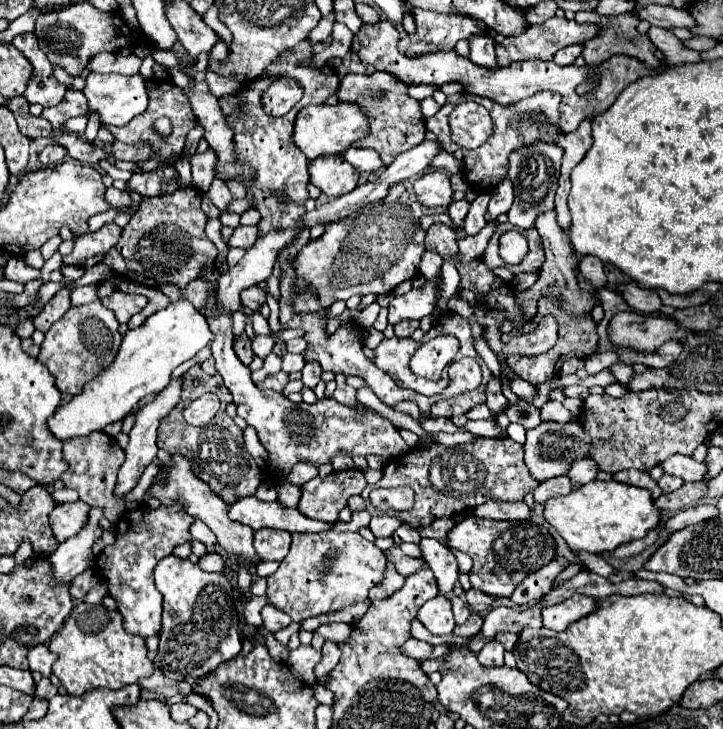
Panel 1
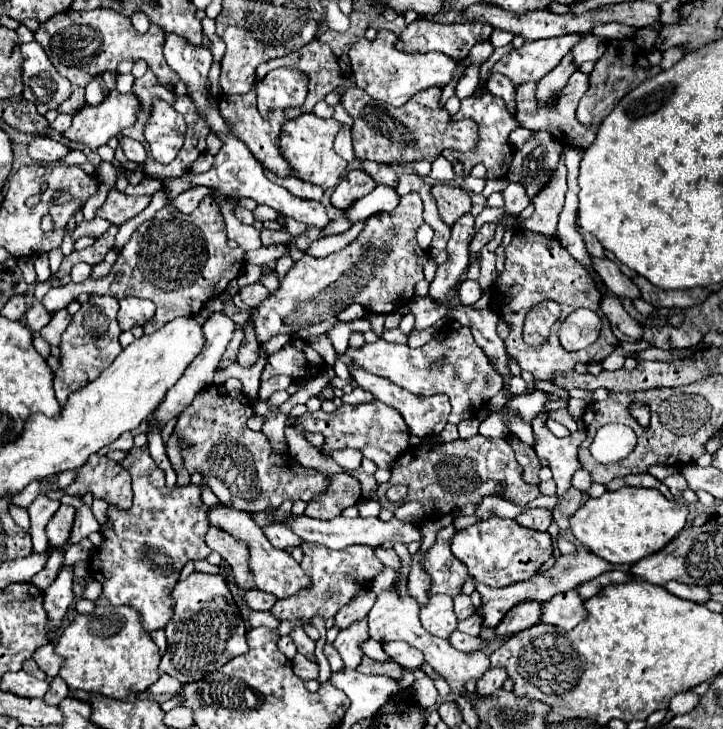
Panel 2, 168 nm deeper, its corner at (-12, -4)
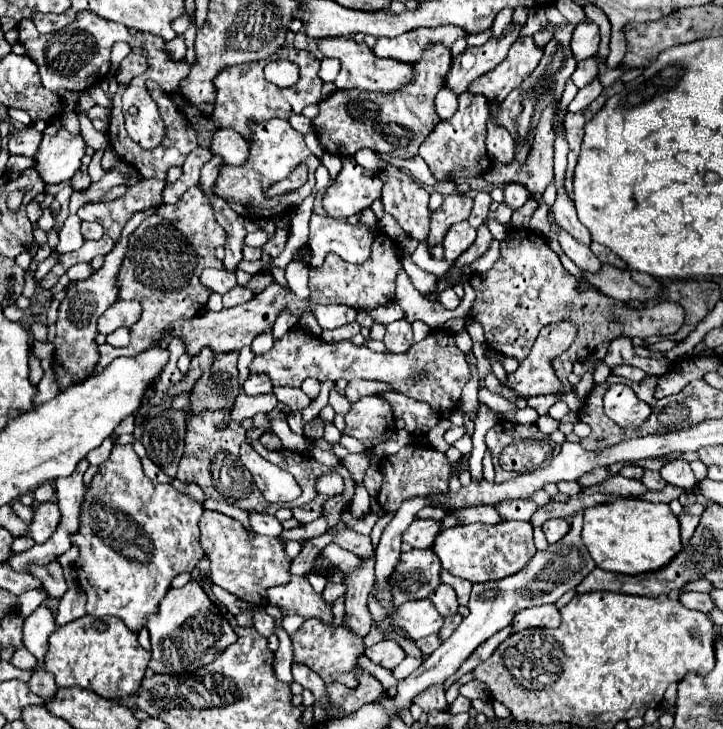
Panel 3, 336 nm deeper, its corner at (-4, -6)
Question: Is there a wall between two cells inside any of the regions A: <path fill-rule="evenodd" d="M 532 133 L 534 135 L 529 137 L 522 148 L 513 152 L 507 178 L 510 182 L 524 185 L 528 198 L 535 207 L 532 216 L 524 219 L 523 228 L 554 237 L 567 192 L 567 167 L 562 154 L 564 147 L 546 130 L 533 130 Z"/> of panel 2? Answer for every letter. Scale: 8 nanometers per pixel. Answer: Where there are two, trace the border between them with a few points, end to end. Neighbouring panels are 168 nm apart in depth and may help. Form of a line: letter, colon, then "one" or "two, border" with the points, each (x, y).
A: two, border (561, 152), (558, 164), (546, 181), (546, 184), (531, 200)

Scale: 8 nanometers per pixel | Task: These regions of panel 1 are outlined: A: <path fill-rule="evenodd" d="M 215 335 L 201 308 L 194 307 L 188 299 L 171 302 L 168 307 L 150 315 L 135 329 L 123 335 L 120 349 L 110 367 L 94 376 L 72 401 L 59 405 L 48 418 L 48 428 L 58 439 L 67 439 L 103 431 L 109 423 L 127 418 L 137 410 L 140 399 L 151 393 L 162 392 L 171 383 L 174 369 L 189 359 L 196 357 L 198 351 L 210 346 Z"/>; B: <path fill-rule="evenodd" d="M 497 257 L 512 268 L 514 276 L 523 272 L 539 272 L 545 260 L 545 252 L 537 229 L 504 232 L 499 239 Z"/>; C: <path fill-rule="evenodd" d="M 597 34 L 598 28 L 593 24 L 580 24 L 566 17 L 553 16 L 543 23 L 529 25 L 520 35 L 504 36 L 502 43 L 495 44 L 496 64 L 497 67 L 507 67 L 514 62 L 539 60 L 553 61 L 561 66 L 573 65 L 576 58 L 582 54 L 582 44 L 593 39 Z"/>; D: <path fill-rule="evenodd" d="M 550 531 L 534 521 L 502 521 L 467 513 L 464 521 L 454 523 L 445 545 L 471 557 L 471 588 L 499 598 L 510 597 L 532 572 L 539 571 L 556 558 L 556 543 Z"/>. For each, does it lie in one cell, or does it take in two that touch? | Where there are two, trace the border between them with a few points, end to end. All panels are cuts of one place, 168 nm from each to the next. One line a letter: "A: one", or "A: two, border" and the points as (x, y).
A: one
B: two, border (521, 231), (526, 239), (528, 250), (521, 261), (512, 268)
C: two, border (581, 44), (573, 43), (564, 46), (552, 57), (553, 60)
D: one

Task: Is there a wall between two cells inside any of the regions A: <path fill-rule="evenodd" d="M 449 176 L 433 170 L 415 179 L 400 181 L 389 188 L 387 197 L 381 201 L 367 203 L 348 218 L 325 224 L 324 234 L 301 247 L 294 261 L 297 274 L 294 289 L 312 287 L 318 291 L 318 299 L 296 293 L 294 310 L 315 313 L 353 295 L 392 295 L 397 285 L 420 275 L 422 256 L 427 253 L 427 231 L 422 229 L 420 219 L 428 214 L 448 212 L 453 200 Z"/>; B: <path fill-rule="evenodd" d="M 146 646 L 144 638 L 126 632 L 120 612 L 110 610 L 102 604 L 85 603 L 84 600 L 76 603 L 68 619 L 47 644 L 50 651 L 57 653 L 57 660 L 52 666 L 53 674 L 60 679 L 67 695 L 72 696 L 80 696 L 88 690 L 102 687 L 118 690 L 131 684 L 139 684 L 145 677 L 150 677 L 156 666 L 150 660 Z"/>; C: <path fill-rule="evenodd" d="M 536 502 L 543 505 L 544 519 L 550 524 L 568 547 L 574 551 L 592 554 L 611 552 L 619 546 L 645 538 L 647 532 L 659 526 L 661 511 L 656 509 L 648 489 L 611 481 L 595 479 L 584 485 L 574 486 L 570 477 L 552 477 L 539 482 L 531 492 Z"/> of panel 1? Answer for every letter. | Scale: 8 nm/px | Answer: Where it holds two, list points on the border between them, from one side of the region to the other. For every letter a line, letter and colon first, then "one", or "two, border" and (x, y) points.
A: two, border (412, 180), (415, 197), (422, 204), (428, 207), (445, 206), (447, 208)
B: one
C: two, border (574, 486), (566, 494), (552, 496), (543, 505)

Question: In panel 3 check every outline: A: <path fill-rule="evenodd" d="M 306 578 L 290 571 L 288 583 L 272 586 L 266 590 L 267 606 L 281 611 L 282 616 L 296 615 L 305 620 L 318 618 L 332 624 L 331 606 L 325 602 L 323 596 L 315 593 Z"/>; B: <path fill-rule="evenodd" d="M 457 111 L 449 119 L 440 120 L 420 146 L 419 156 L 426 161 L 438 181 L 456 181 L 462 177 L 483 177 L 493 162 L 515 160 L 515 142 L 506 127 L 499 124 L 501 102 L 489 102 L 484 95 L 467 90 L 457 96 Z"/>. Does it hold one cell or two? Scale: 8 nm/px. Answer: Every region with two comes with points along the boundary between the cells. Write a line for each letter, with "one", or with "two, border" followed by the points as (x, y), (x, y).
A: one
B: two, border (491, 102), (489, 104), (490, 110), (487, 116), (484, 143), (487, 154), (492, 162)

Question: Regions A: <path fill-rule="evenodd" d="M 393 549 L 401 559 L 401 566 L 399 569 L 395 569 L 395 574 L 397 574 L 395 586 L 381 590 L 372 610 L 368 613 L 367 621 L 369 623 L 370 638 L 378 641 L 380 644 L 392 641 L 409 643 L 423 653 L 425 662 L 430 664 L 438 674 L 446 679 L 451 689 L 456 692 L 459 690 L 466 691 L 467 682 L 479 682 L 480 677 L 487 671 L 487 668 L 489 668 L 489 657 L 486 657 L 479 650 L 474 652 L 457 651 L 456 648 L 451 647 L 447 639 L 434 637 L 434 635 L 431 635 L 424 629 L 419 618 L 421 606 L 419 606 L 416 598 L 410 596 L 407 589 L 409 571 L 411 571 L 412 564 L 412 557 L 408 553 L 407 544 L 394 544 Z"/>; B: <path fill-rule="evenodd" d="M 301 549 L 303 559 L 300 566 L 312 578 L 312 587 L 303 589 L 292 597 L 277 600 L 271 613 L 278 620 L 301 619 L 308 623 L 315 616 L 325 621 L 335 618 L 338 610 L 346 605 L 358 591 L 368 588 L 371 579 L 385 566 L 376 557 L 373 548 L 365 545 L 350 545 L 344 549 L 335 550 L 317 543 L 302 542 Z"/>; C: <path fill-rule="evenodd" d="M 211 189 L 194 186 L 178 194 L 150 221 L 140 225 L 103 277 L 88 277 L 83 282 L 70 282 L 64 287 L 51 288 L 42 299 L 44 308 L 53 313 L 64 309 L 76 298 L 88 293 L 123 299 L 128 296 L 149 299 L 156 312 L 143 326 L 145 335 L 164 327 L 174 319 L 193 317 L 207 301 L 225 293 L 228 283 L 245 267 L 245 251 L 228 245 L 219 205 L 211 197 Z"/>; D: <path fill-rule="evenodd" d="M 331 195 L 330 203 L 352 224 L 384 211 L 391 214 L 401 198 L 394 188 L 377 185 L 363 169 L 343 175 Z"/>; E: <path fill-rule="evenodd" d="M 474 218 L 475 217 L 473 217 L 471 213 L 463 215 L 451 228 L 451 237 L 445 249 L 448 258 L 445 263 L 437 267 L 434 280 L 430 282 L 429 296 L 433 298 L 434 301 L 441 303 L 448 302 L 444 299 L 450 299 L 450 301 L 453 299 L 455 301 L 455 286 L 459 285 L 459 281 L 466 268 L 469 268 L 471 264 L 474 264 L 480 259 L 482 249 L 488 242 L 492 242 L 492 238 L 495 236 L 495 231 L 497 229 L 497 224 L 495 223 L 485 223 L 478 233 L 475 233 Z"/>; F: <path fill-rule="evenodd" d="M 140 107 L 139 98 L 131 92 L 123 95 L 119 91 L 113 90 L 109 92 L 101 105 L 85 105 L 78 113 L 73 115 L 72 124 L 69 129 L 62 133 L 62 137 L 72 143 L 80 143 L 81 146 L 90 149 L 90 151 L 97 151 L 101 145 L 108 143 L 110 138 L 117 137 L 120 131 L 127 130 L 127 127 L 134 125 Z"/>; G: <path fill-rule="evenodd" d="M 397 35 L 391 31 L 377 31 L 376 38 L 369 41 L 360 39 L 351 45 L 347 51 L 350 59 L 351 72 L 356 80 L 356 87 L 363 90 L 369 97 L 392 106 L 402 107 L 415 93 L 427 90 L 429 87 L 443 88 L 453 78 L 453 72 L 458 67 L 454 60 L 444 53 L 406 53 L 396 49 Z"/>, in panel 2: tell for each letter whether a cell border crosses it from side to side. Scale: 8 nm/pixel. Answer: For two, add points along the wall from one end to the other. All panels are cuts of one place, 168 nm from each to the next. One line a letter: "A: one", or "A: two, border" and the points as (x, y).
A: one
B: one
C: two, border (210, 196), (204, 196), (188, 213), (184, 213), (170, 205)
D: two, border (377, 186), (356, 199), (341, 213)
E: two, border (475, 233), (468, 246), (467, 261), (470, 264)
F: one
G: one

